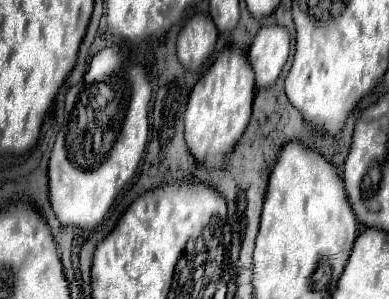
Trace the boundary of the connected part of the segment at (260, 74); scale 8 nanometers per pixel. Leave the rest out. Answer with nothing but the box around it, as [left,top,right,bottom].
[249,24,289,88]

